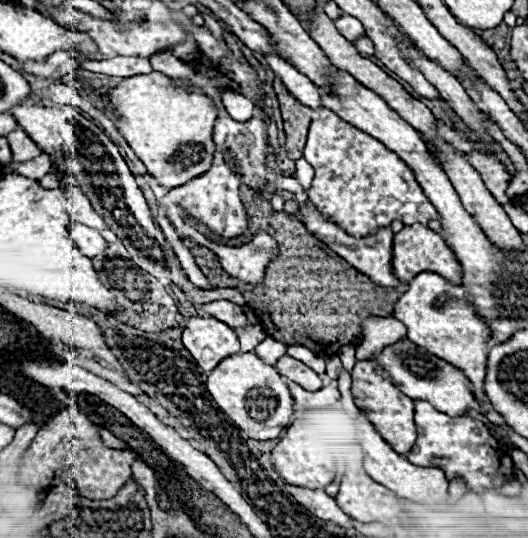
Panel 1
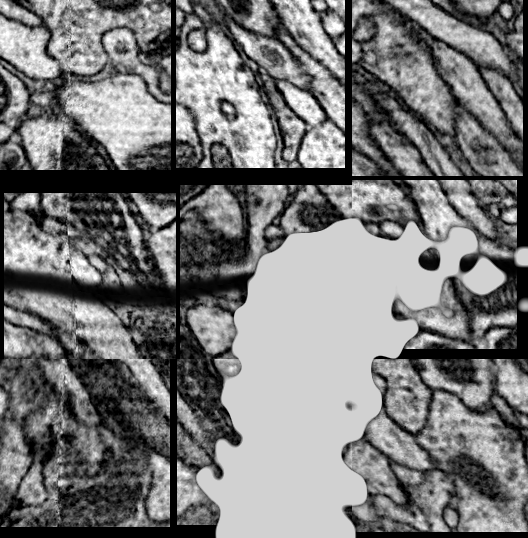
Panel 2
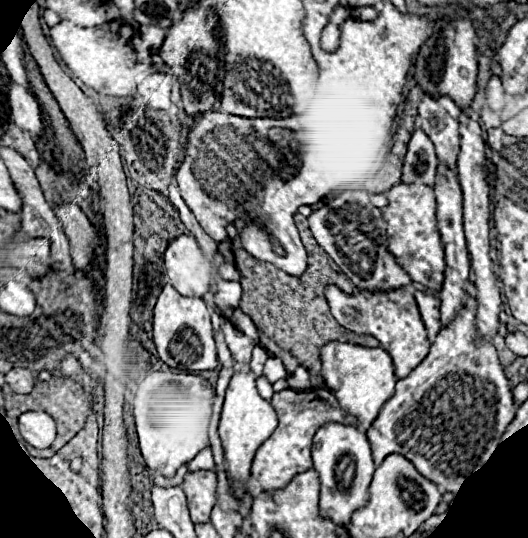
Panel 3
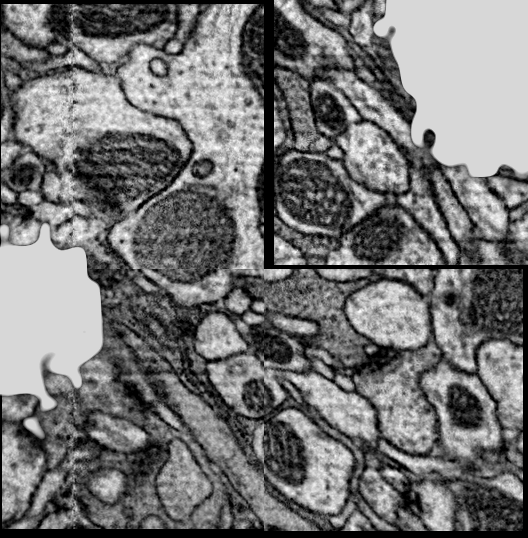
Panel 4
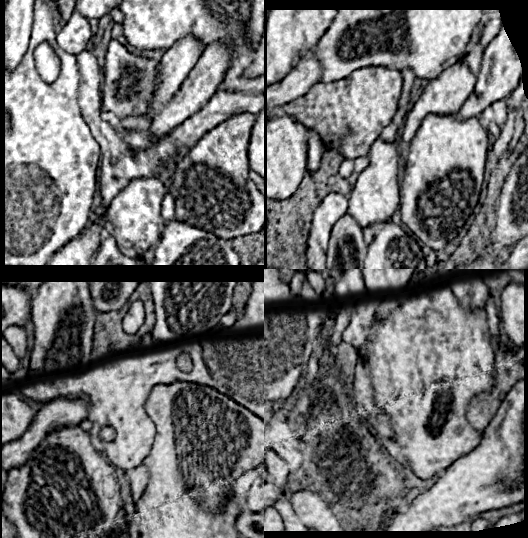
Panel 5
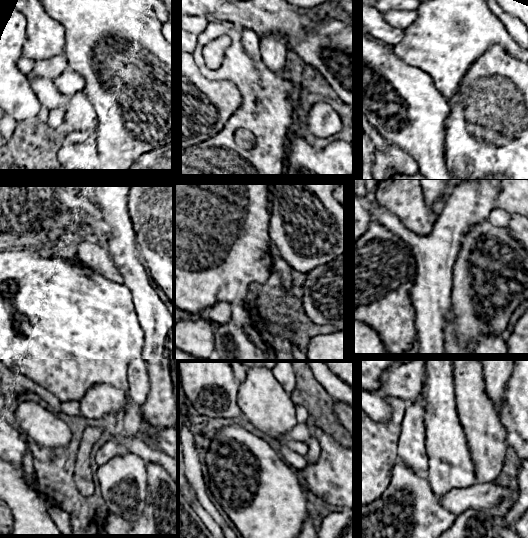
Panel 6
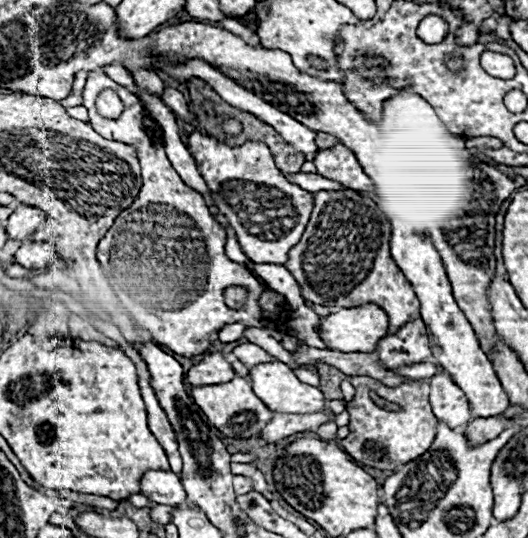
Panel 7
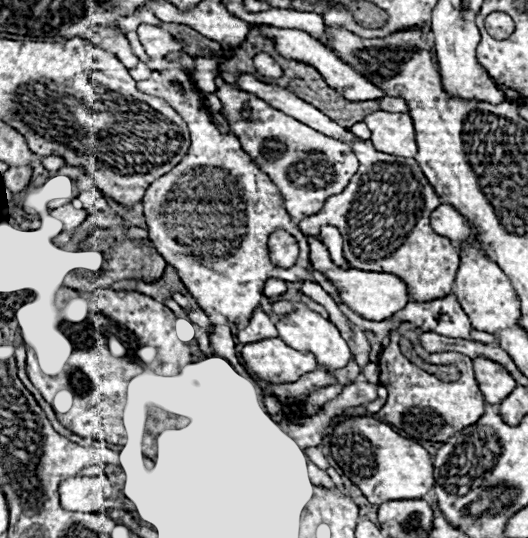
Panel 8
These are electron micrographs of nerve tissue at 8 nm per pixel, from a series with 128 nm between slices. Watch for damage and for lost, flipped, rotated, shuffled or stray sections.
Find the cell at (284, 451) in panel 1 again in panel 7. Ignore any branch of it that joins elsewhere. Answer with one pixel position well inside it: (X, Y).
(315, 476)

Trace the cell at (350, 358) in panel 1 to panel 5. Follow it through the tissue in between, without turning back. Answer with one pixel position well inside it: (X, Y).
(374, 197)

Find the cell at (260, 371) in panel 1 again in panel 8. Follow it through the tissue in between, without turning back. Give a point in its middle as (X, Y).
(273, 362)

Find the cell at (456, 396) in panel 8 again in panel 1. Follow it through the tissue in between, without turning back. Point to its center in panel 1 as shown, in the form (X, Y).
(393, 414)

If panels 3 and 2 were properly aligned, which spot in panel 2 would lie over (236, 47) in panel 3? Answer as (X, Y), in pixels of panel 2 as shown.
(99, 148)

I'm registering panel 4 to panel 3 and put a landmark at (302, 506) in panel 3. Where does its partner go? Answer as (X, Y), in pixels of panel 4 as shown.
(448, 442)

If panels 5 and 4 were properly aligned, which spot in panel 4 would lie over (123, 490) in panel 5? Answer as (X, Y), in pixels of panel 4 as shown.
(98, 68)

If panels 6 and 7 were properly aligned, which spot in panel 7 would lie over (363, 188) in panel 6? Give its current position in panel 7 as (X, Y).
(297, 169)

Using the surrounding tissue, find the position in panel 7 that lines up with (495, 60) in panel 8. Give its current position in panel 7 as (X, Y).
(438, 94)

